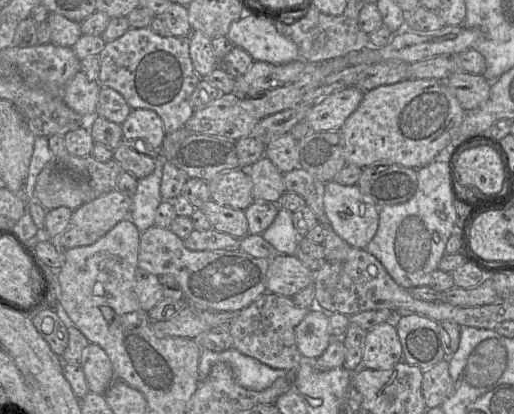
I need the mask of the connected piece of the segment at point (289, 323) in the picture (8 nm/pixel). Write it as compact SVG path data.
M264 293L230 322L229 330L233 347L242 354L255 358L273 369L295 371L302 362L295 338L295 328L309 309L297 306L292 298L273 293Z

